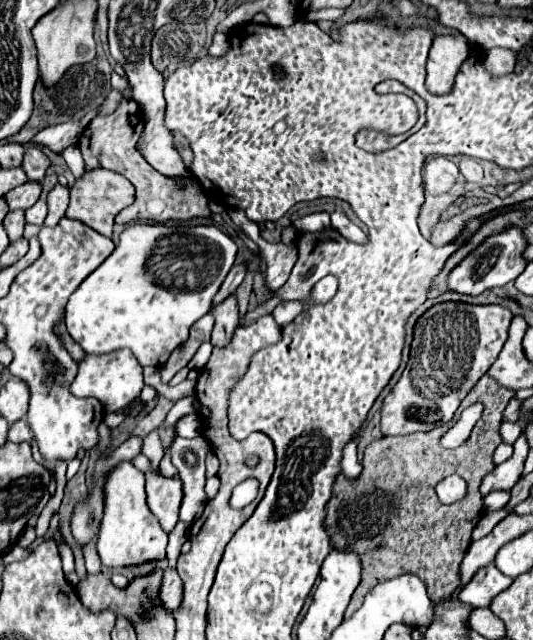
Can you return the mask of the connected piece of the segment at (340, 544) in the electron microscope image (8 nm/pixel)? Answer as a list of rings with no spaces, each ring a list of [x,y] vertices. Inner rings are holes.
[[[483,375],[477,383],[477,387],[473,387],[467,397],[461,401],[454,417],[469,407],[475,401],[481,401],[485,405],[485,411],[481,415],[481,419],[477,421],[477,425],[473,427],[469,439],[459,445],[457,449],[443,449],[439,445],[439,437],[450,429],[456,421],[456,418],[437,429],[431,429],[427,433],[411,433],[411,435],[401,435],[401,437],[383,437],[377,439],[373,443],[367,445],[365,449],[365,457],[363,457],[363,471],[357,479],[347,479],[343,475],[343,471],[337,475],[335,485],[333,485],[333,495],[329,499],[329,513],[325,517],[325,529],[329,531],[331,537],[331,545],[337,551],[353,551],[359,555],[361,559],[361,583],[355,589],[351,603],[345,611],[345,617],[351,617],[363,603],[363,597],[381,581],[393,579],[397,575],[403,573],[411,573],[411,575],[419,575],[421,581],[425,581],[427,585],[427,593],[433,599],[433,603],[441,603],[443,599],[447,599],[449,595],[455,593],[457,589],[457,567],[461,565],[461,555],[465,555],[467,547],[469,547],[469,539],[471,539],[471,531],[477,525],[477,519],[481,519],[483,515],[483,497],[477,491],[477,483],[481,483],[481,479],[493,471],[493,451],[497,449],[497,445],[501,443],[499,437],[499,425],[501,425],[501,415],[503,409],[507,407],[509,399],[515,395],[515,391],[509,391],[501,385],[497,385],[489,375]],[[457,473],[459,477],[463,477],[469,483],[469,495],[453,505],[443,505],[439,503],[439,497],[435,493],[435,485],[439,481],[443,481],[445,477]]]

